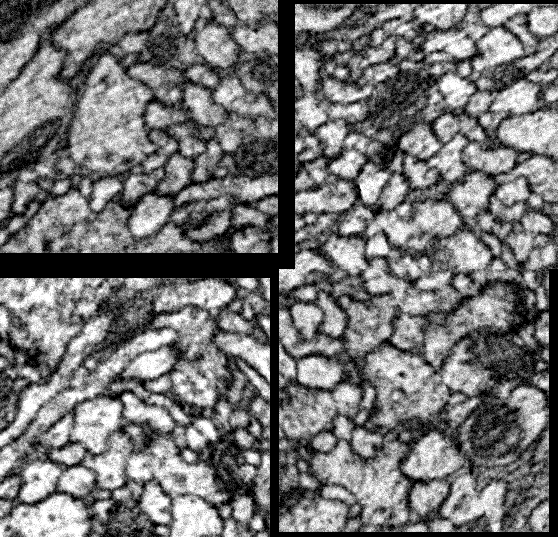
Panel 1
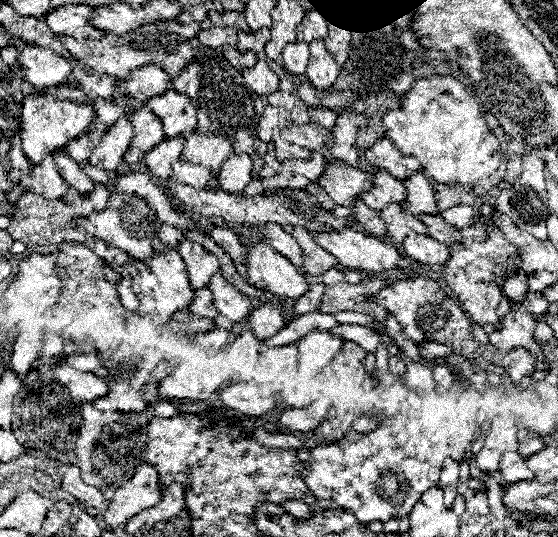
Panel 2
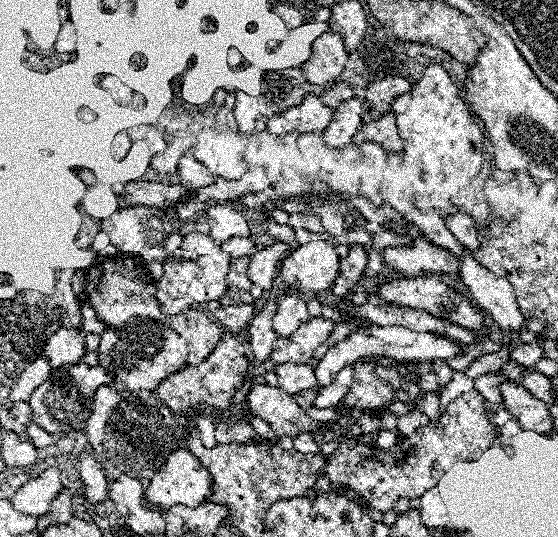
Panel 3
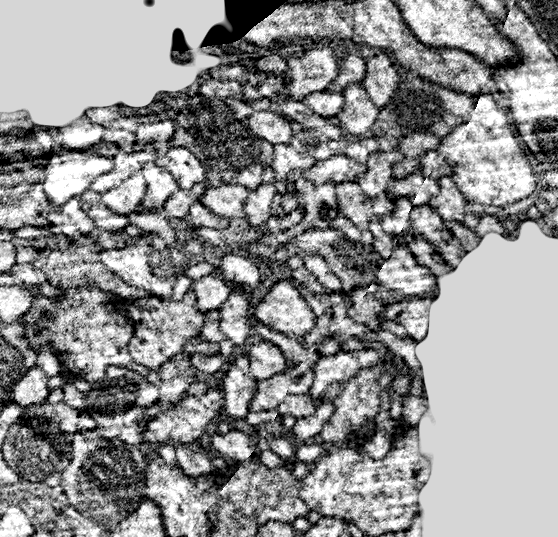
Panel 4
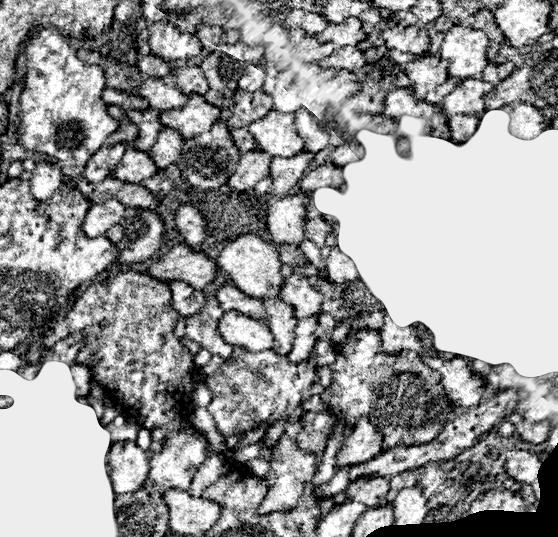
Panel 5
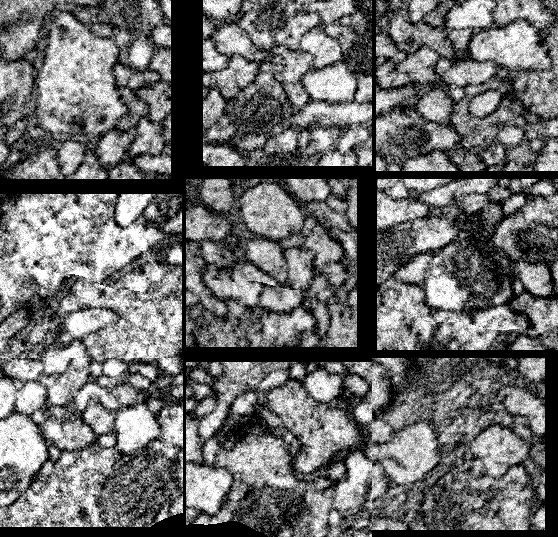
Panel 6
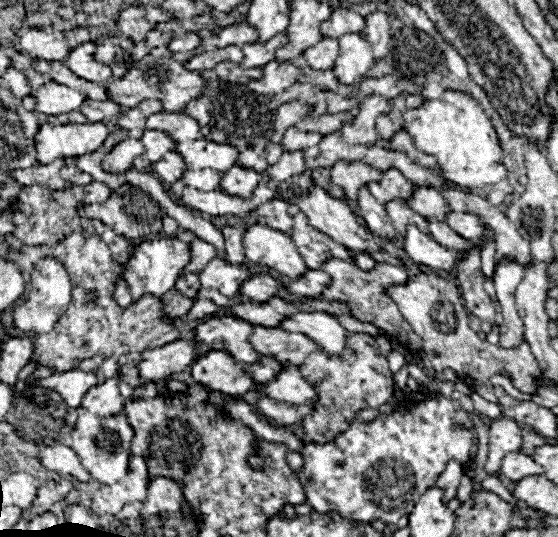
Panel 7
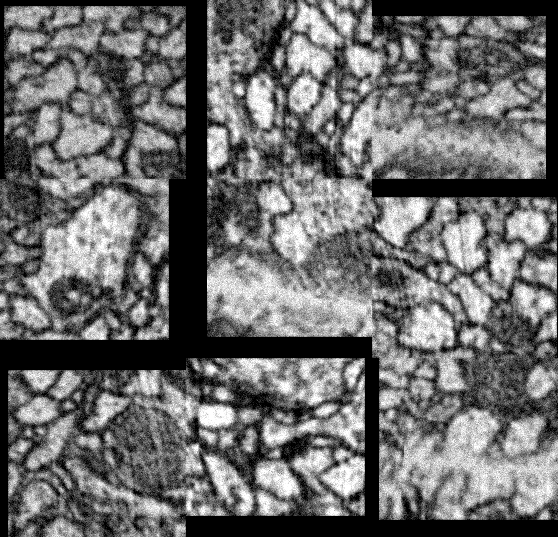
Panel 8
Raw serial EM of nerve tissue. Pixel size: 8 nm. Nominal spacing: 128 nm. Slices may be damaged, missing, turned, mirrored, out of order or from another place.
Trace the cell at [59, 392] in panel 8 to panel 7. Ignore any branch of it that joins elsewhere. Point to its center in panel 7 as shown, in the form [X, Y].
[19, 352]

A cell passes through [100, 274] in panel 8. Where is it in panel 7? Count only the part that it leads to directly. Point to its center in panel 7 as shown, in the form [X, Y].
[456, 130]

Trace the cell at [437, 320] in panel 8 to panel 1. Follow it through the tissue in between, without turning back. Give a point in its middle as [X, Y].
[543, 131]

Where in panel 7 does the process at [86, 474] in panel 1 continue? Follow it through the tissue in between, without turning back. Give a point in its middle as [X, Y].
[519, 465]

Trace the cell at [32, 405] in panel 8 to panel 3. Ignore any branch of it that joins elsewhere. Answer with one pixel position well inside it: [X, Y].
[62, 404]

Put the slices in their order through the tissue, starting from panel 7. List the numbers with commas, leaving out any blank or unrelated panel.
7, 2, 4, 3, 1, 6, 5, 8

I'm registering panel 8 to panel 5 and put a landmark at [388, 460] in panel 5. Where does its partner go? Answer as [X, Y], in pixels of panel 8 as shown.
[175, 509]

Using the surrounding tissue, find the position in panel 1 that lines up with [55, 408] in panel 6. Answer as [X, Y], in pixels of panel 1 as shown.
[102, 486]

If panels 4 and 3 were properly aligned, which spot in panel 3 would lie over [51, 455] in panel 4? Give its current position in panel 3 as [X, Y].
[79, 414]

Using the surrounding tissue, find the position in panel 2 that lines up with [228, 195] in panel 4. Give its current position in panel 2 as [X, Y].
[214, 147]

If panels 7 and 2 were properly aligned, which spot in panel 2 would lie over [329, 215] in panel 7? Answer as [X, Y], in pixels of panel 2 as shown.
[327, 233]

